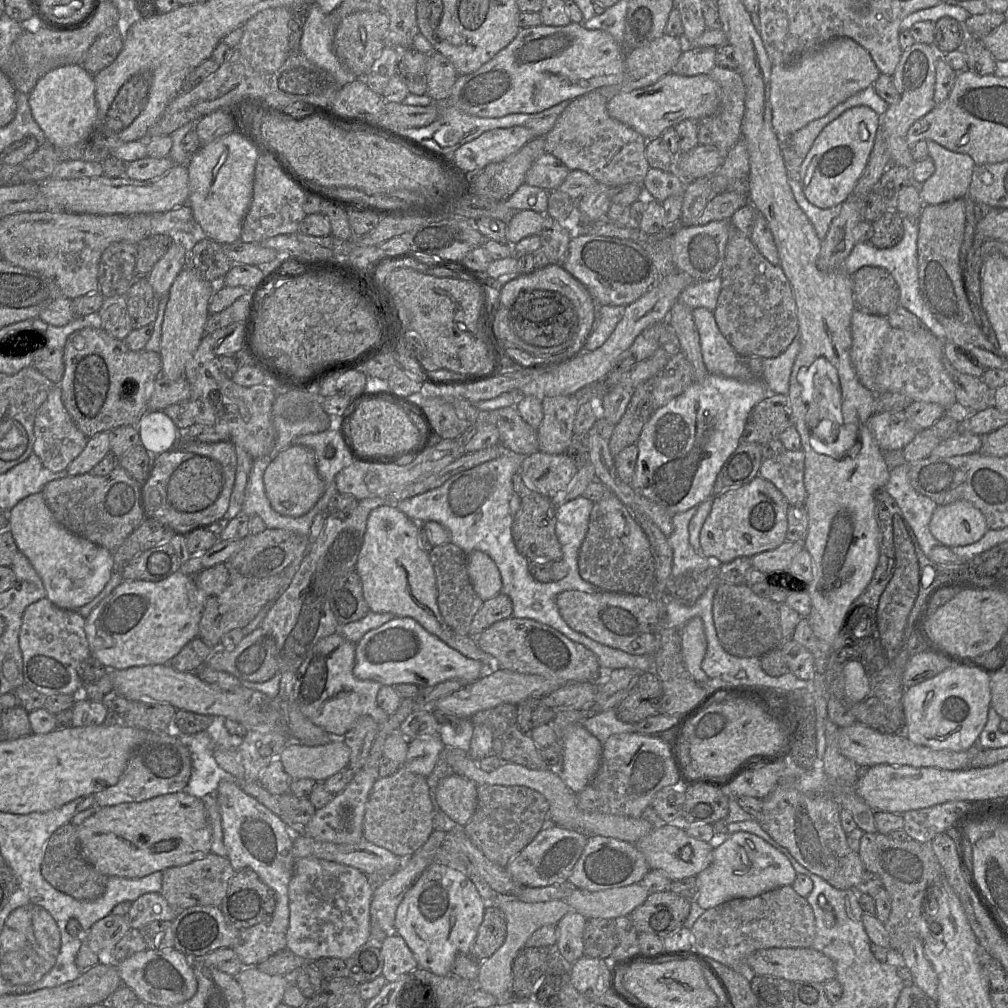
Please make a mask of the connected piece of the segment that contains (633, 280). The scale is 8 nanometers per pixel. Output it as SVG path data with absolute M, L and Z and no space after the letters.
M578 235L569 242L563 268L582 283L599 306L627 306L662 278L650 254L632 240Z

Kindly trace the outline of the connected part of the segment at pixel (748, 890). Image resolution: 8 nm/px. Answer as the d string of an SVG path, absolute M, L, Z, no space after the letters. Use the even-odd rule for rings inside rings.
M735 832L713 850L713 861L697 876L698 894L695 899L704 910L736 898L753 898L782 886L792 886L797 873L780 851L762 838Z

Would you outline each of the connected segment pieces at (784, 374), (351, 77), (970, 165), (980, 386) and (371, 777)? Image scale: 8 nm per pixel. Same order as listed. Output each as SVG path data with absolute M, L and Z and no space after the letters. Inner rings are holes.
M797 334L779 356L760 361L760 376L768 393L788 395L790 374L799 349L800 341Z
M312 1L302 29L300 51L311 63L331 74L339 87L342 87L359 78L345 68L334 53L336 27L337 23L331 15L324 14Z
M928 140L934 173L921 184L920 195L925 205L936 205L968 196L972 172L976 166L967 154L950 151Z
M943 354L944 366L954 386L957 402L973 412L980 412L993 406L993 394L981 378L964 374L956 370Z
M364 764L342 792L335 794L329 803L315 810L314 816L304 826L303 834L319 841L336 844L352 844L365 840L363 839L365 805L378 778L378 770Z

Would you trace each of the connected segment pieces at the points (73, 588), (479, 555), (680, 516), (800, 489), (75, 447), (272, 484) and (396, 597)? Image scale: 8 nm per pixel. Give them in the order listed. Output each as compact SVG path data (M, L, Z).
M42 492L27 496L26 498L18 502L9 512L3 512L3 513L8 514L9 531L11 532L13 536L13 539L16 543L18 551L23 553L27 557L27 559L30 561L31 565L37 572L38 576L40 577L44 585L45 592L46 592L46 598L58 608L63 609L63 610L75 610L76 611L80 607L91 602L103 590L107 582L110 580L112 573L113 573L113 553L67 530L53 516L52 512L50 511L49 507L47 506L44 500Z
M481 551L469 553L467 556L467 569L471 584L482 601L501 593L501 574L489 555Z
M697 507L672 515L672 532L668 542L672 550L671 576L681 576L687 572L703 571L713 564L702 554L698 554L689 542L688 525Z
M785 450L772 459L763 459L758 475L770 481L785 497L789 505L804 504L804 452Z
M55 385L35 416L33 454L40 458L45 468L52 472L60 472L66 470L79 456L86 447L88 439L75 426L63 405L61 388Z
M291 445L280 452L264 472L264 487L270 505L277 513L290 517L301 517L308 513L325 490L317 471L314 451L305 446Z
M383 505L371 511L355 568L362 581L363 595L369 606L369 611L392 613L396 617L412 618L449 647L457 650L467 658L480 661L486 667L486 672L501 669L498 667L496 659L485 653L473 636L456 633L444 621L437 604L436 577L429 553L421 549L418 543L419 526L418 522L414 522L396 507Z

